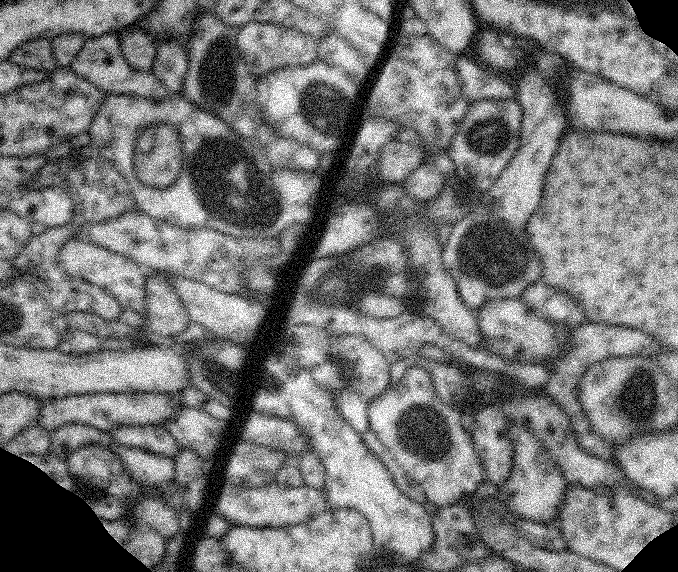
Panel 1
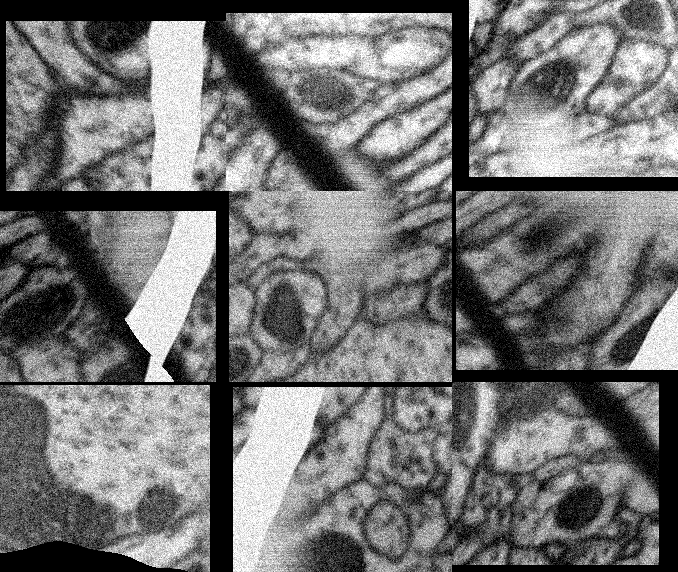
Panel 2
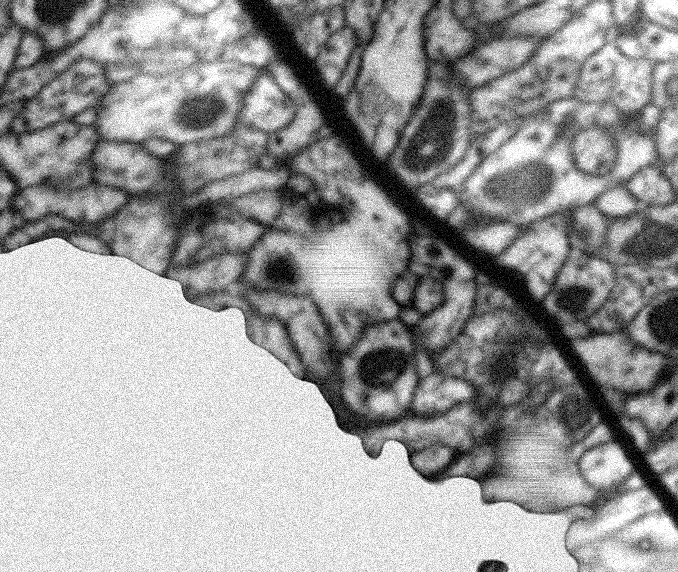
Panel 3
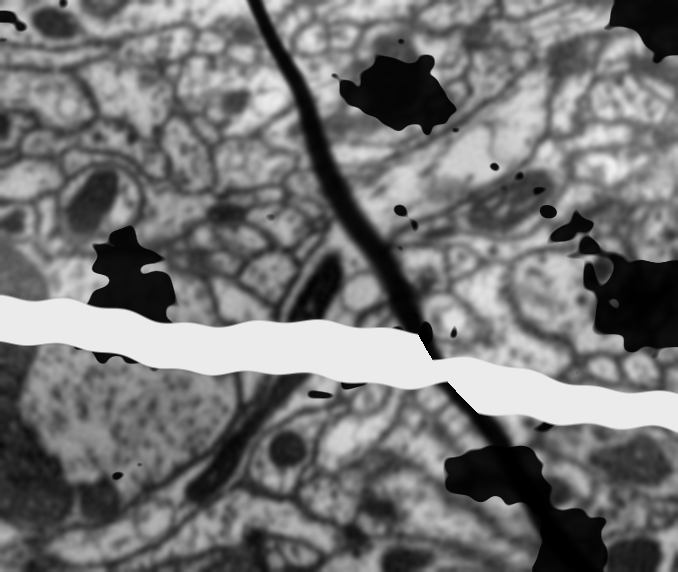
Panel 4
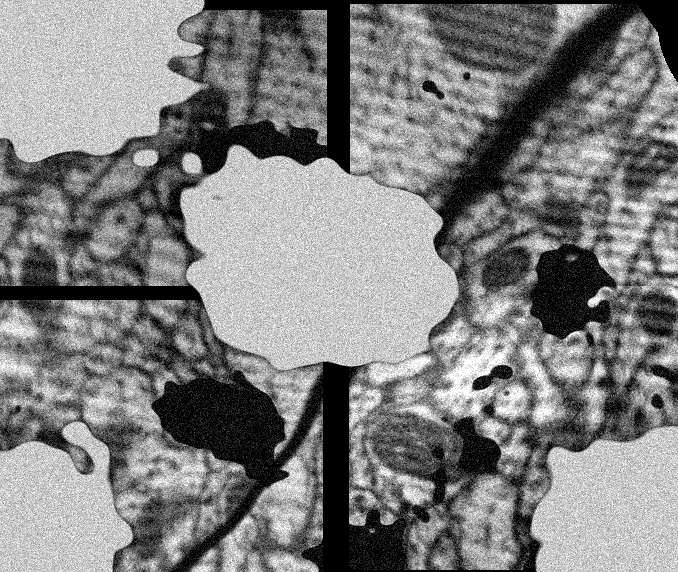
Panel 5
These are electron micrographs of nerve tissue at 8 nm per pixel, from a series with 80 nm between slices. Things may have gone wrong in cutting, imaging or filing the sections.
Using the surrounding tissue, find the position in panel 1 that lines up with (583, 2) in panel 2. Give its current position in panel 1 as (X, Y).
(250, 153)

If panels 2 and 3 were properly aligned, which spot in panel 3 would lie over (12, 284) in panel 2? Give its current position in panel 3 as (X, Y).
(241, 238)

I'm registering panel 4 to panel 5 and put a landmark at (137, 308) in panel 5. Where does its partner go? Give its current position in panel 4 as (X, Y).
(376, 453)

